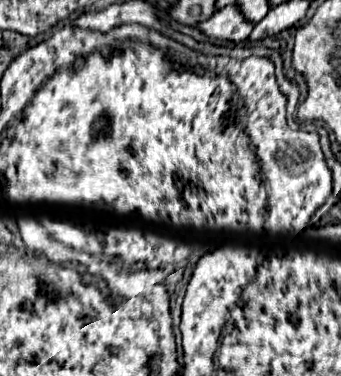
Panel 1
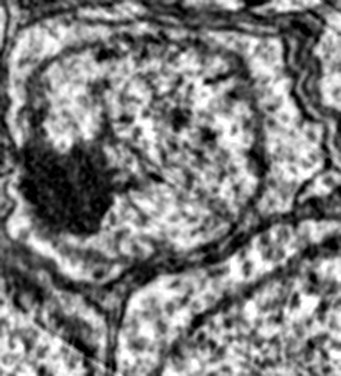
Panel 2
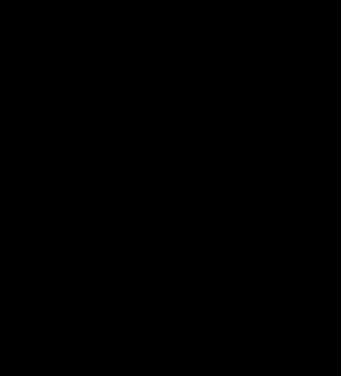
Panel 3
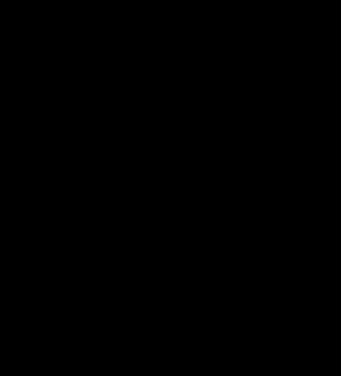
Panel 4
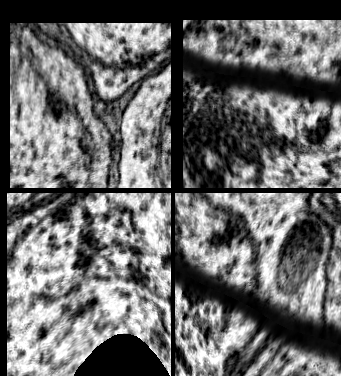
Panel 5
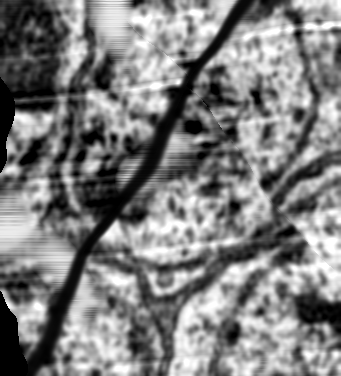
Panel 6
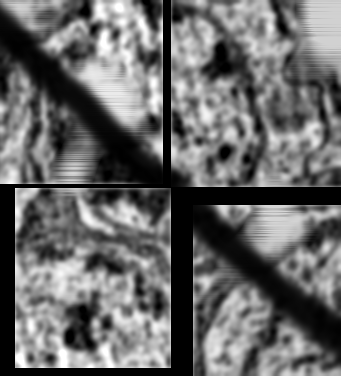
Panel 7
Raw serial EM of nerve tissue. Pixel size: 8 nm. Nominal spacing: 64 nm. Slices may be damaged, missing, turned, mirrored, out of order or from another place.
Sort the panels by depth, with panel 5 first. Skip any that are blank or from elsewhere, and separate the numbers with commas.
5, 6, 7, 1, 2

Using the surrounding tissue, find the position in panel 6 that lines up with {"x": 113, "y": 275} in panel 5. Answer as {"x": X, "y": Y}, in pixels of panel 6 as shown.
{"x": 330, "y": 347}

